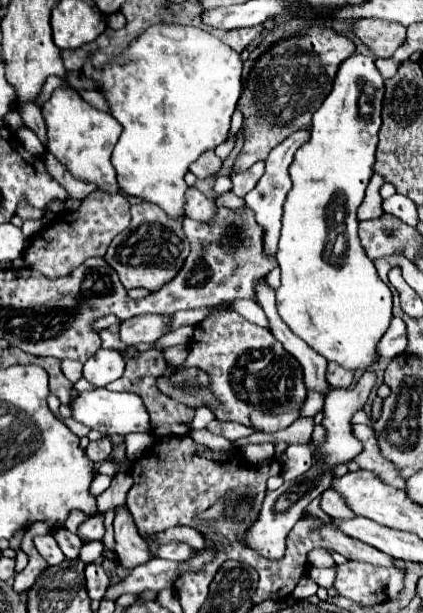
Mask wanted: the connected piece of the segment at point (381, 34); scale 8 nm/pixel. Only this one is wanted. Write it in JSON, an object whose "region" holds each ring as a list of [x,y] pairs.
{"region":[[[360,19],[354,23],[354,31],[376,57],[392,57],[406,39],[404,25],[384,19]]]}

